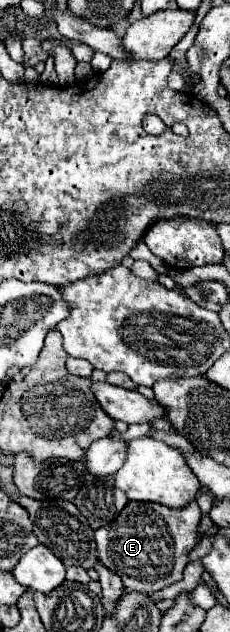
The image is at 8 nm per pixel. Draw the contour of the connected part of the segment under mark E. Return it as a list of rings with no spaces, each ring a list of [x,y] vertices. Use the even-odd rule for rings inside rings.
[[[191,500],[183,508],[167,508],[155,502],[129,502],[113,524],[95,532],[99,560],[121,576],[127,590],[151,592],[179,582],[183,568],[187,566],[187,554],[195,546],[197,526],[201,522],[201,510],[197,500]]]

